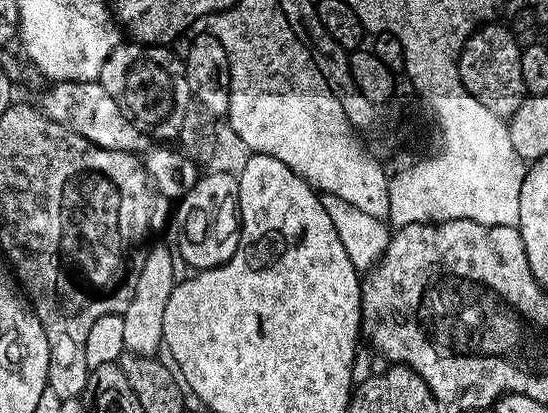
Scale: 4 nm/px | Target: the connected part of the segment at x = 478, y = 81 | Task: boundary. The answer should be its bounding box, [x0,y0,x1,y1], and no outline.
[458,21,528,117]

